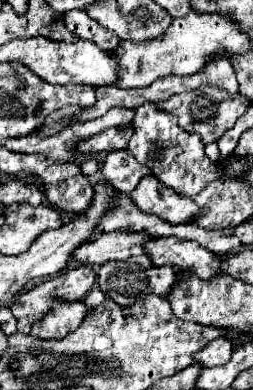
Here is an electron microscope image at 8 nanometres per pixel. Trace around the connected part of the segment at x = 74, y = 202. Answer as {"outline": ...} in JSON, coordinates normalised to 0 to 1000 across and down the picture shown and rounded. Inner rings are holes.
{"outline":[[[328,444],[273,454],[273,479],[257,495],[225,490],[225,469],[170,469],[170,490],[202,531],[265,541],[281,551],[328,551],[375,505],[375,485],[352,454]]]}

